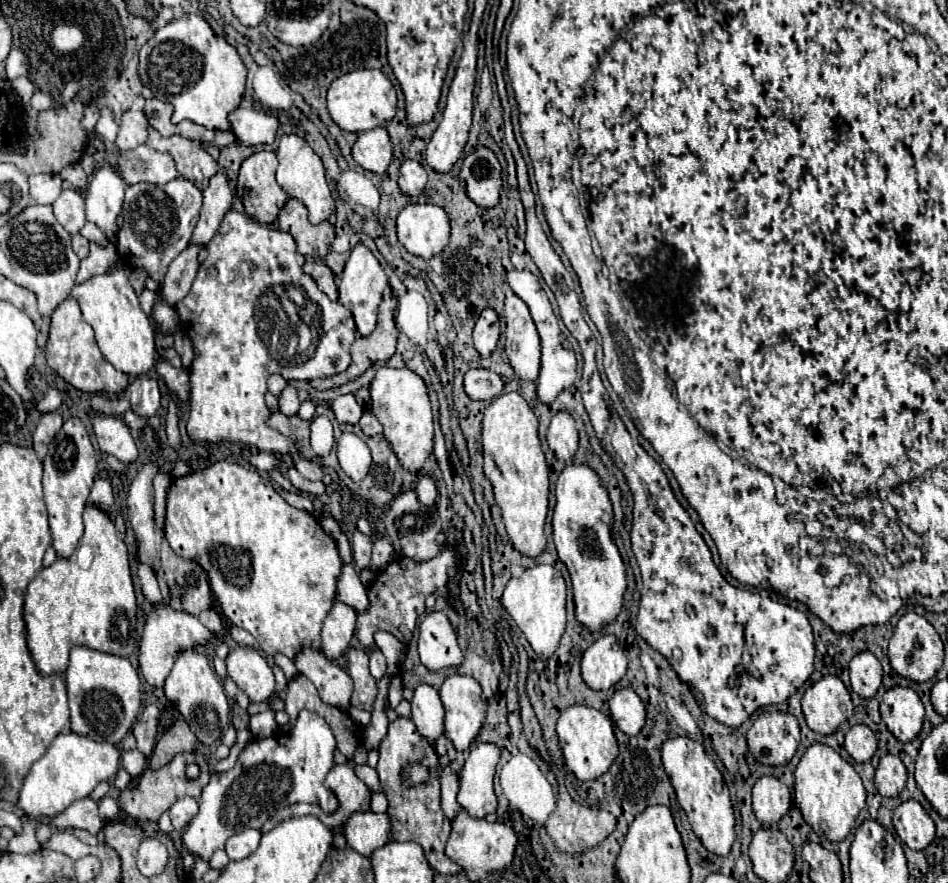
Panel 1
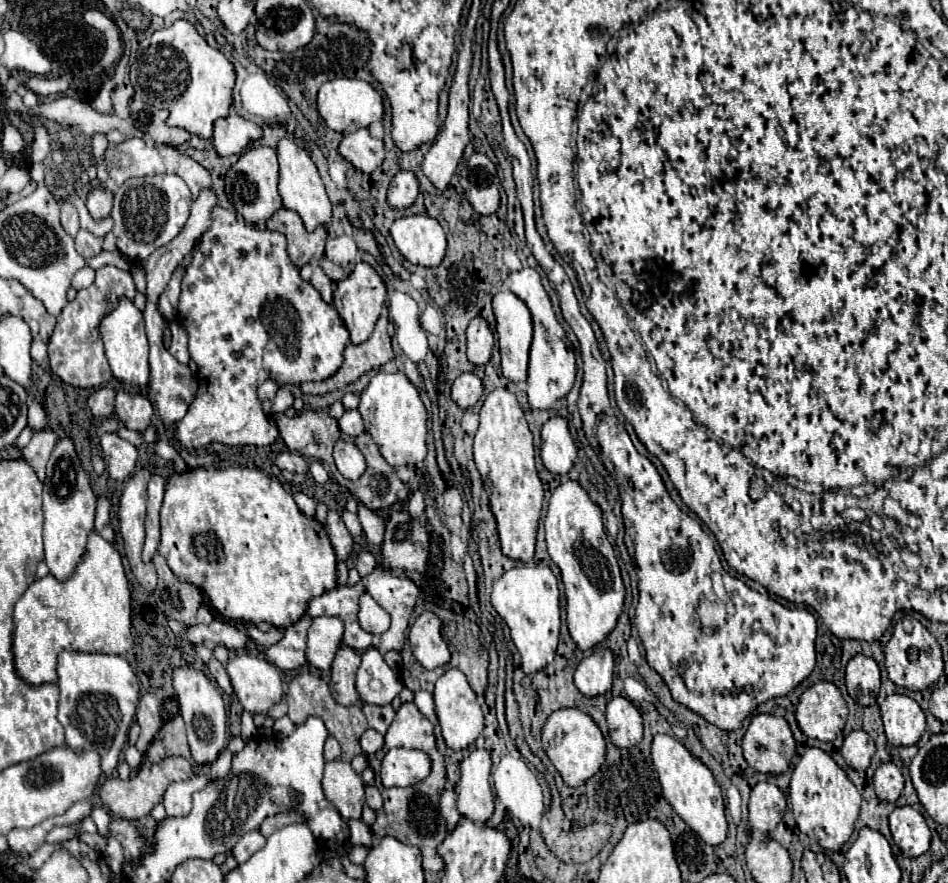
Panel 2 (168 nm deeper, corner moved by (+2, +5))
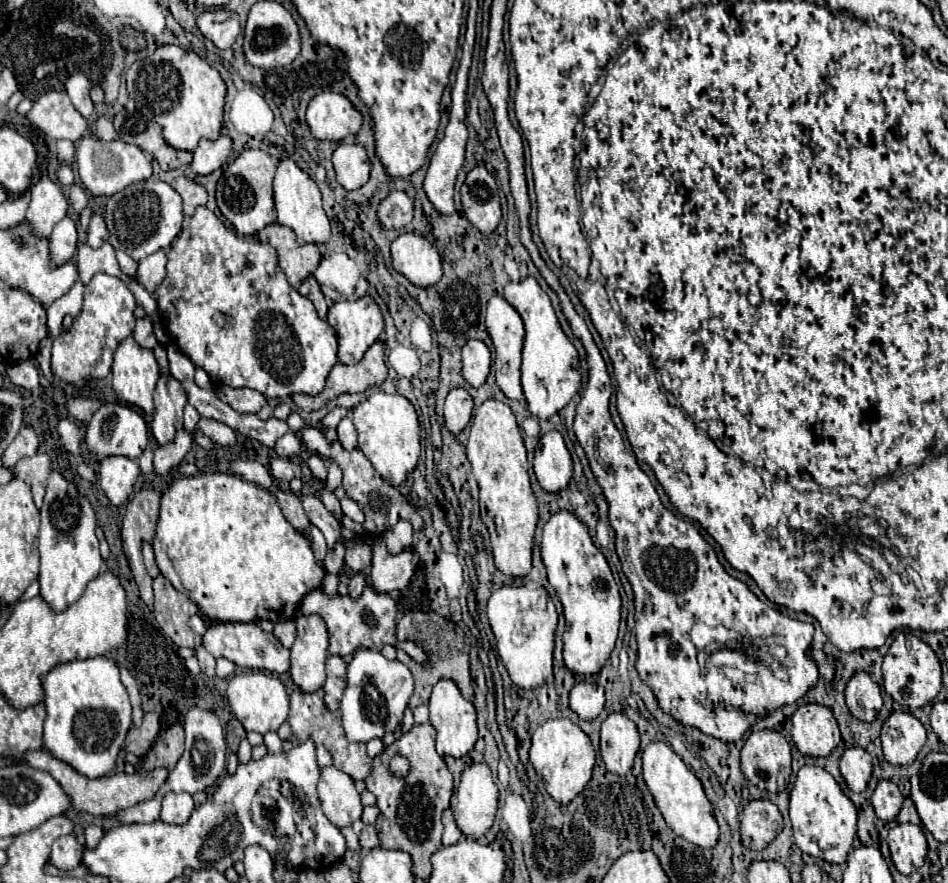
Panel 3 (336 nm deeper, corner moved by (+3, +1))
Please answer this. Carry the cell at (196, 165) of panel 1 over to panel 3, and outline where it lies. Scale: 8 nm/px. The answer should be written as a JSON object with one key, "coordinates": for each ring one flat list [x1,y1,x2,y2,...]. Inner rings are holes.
{"coordinates":[[185,175,173,181,173,189,183,199,183,217,185,217,185,221,191,219,195,207,207,203,207,191,205,191,205,187,203,185,197,185,195,181,187,179]]}

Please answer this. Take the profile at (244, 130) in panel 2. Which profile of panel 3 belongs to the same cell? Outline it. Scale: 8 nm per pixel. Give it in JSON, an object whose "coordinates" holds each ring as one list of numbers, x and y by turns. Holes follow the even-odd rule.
{"coordinates":[[221,133,217,141,201,139,197,149,193,151,193,161,191,161,193,175,209,175,221,169,229,157,229,149,231,149,231,139,225,133]]}

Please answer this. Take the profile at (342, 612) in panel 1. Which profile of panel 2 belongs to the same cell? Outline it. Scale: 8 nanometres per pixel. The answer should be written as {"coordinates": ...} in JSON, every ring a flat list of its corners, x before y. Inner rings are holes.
{"coordinates":[[318,617,308,631,306,657,318,669,330,669,334,655,342,643,344,623,338,617]]}

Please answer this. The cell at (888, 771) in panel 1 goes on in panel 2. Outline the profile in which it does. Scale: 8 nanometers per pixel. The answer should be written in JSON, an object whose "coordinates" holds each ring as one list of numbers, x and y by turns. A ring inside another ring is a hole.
{"coordinates":[[892,761,882,763,874,773,874,789,882,801,896,801,904,789,904,777,900,767]]}

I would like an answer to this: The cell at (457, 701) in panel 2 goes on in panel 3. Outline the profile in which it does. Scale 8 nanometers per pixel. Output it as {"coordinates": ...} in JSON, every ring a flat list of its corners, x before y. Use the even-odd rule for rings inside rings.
{"coordinates":[[439,681,433,687,431,699,429,699,429,721,437,731,437,753,439,753,439,743,441,743,441,757,451,755,451,757,465,757,475,741,477,741,477,715,475,707,471,701,463,699,459,693,457,685,453,681]]}

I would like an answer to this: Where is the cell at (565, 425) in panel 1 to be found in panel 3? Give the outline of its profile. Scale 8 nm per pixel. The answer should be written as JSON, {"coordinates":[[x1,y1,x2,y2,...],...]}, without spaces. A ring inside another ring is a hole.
{"coordinates":[[549,431,539,439,533,471,541,489,547,493,557,493,567,487,573,475,573,461,559,431]]}

